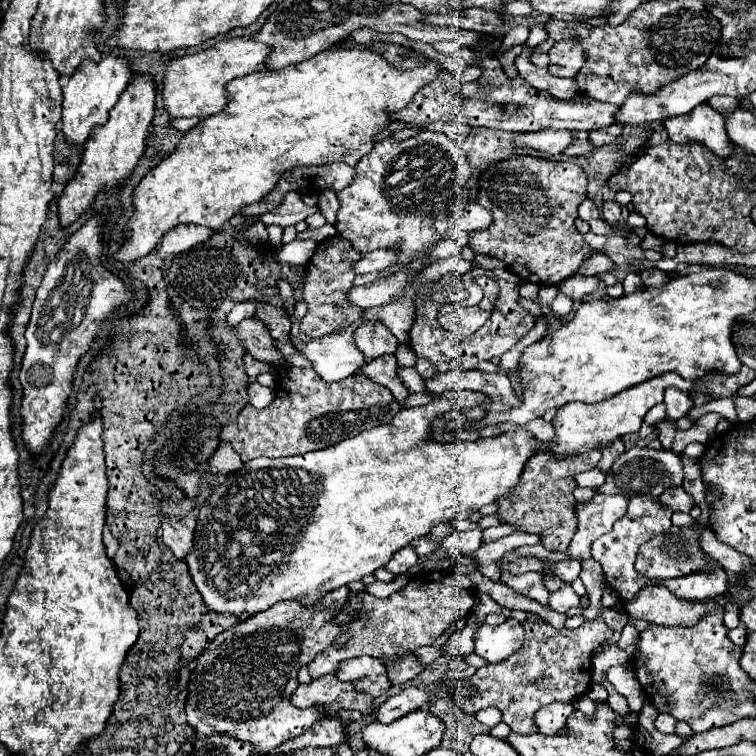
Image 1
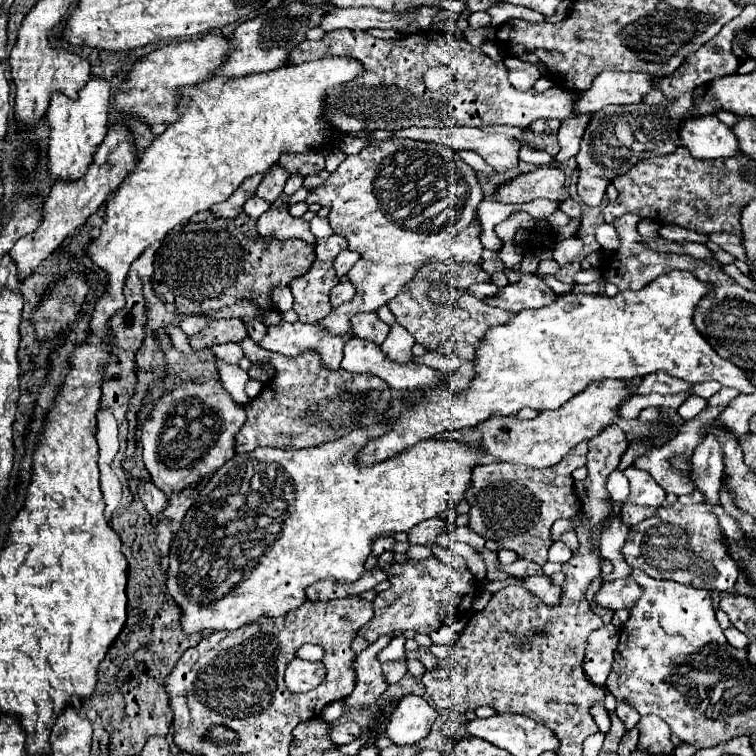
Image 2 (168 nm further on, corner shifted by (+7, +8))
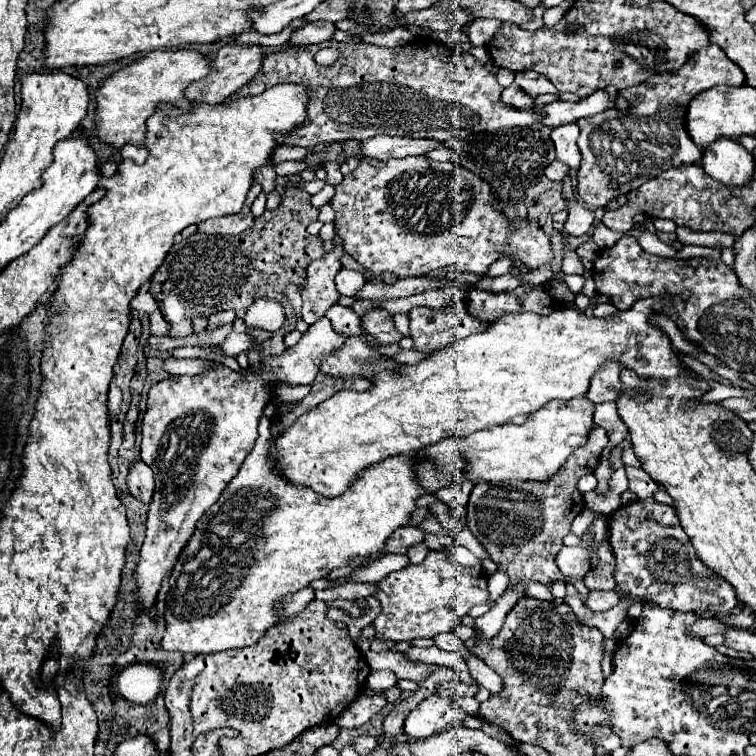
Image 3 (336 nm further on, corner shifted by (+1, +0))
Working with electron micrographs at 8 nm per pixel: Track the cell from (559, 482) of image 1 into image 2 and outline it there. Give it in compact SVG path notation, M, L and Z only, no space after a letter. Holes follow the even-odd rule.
M578 444L578 448L574 448L570 456L564 456L562 464L554 464L554 468L526 468L510 462L474 468L474 482L466 492L466 502L470 504L470 528L486 540L496 540L502 548L514 550L520 558L544 566L552 544L552 524L558 518L572 518L582 510L582 504L574 494L572 470L584 464L586 444Z

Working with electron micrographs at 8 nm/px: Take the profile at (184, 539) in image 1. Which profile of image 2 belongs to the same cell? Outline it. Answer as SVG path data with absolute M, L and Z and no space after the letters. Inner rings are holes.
M140 482L138 486L138 496L144 502L148 514L152 516L152 520L162 522L166 520L166 508L168 508L168 498L162 490L158 490L152 482Z

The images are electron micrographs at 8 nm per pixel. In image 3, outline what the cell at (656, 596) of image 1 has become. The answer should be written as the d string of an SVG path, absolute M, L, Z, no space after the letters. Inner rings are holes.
M592 590L588 596L586 606L594 612L604 612L620 602L620 596L616 590Z

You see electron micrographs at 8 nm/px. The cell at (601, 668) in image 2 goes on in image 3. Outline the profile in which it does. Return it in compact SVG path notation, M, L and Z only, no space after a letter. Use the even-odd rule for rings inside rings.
M654 498L634 500L632 504L628 502L608 516L608 530L608 542L616 558L616 592L626 594L626 600L616 604L612 610L596 614L578 597L565 598L577 620L584 625L596 626L606 638L614 636L614 630L626 618L628 608L636 602L650 602L660 608L672 608L680 612L698 612L698 616L702 616L702 612L712 612L714 616L730 614L730 610L738 604L732 586L696 558L696 552L671 505L660 504Z

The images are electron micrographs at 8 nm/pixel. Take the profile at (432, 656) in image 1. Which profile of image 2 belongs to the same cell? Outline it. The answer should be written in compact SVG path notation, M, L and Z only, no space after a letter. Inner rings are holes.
M392 660L392 662L386 662L382 664L382 670L384 670L384 676L390 684L398 682L404 674L406 674L406 660Z

